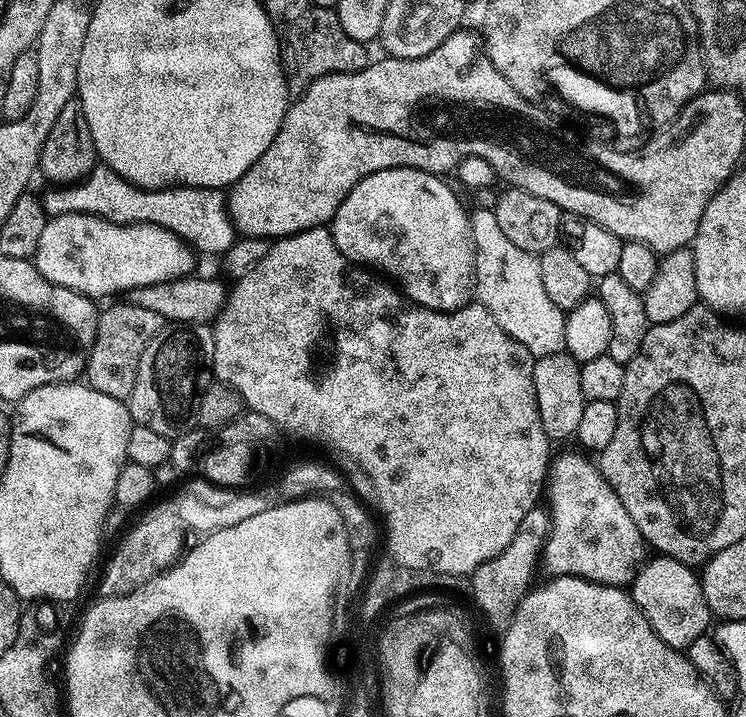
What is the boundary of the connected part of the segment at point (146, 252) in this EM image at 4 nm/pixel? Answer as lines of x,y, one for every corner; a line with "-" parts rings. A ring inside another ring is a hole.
81,212
49,217
33,263
55,285
66,286
95,300
138,288
183,279
193,273
193,249
156,224
121,225

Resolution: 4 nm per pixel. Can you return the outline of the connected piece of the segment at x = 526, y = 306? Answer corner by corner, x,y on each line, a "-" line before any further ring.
473,207
470,212
472,222
472,241
476,247
476,279
474,281
475,299
490,314
494,314
494,322
514,338
534,358
545,356
546,354
558,354
565,351
564,339
566,338
566,313
546,295
546,290
542,287
542,270
540,261
533,253
522,250
519,246
514,246
510,238
506,238
506,233
498,226
498,218
495,211
490,208

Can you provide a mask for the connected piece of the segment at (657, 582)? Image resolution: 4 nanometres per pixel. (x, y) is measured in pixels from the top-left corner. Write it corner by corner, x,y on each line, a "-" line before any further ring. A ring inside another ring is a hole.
657,555
636,569
630,585
632,600
650,622
654,634
666,642
666,646
686,650
713,627
714,617
704,597
700,576
689,565
669,556

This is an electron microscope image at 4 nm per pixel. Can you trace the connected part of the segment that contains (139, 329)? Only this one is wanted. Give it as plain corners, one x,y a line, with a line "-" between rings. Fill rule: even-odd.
131,302
112,304
100,312
100,321
96,327
94,346
88,351
86,365
86,383
98,394
110,394
110,398
127,401
134,390
134,382
138,378
138,362
142,362
142,350
165,327
165,320
154,310
146,310
146,306
138,306

